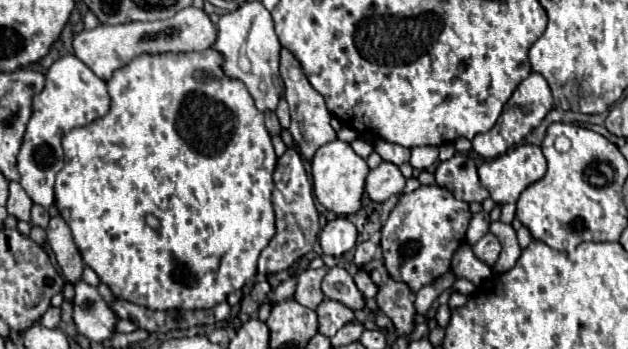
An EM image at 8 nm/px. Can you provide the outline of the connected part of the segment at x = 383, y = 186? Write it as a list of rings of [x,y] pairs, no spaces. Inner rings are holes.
[[[382,163],[376,169],[370,171],[368,179],[366,179],[366,193],[370,195],[372,201],[376,203],[384,203],[388,197],[402,193],[404,189],[404,175],[400,173],[400,169],[394,163]]]

